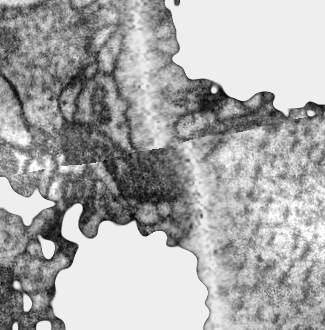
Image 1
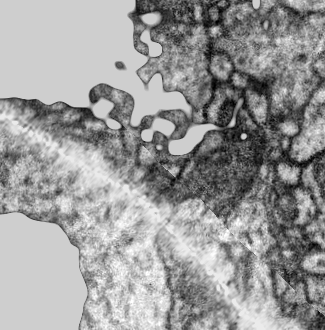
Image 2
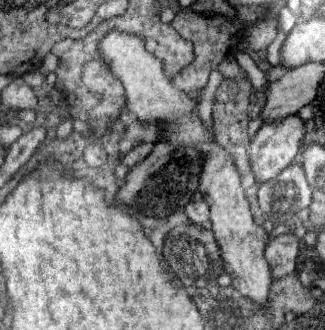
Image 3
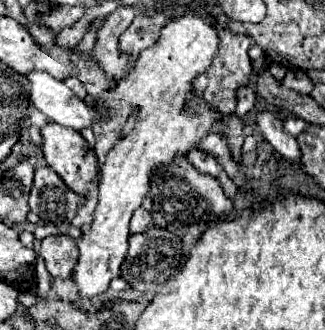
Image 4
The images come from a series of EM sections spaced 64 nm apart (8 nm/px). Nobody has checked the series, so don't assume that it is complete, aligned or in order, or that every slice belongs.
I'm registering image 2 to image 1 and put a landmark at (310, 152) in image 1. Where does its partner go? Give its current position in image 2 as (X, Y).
(12, 146)

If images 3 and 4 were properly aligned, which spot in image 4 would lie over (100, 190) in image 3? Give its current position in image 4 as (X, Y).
(240, 196)

